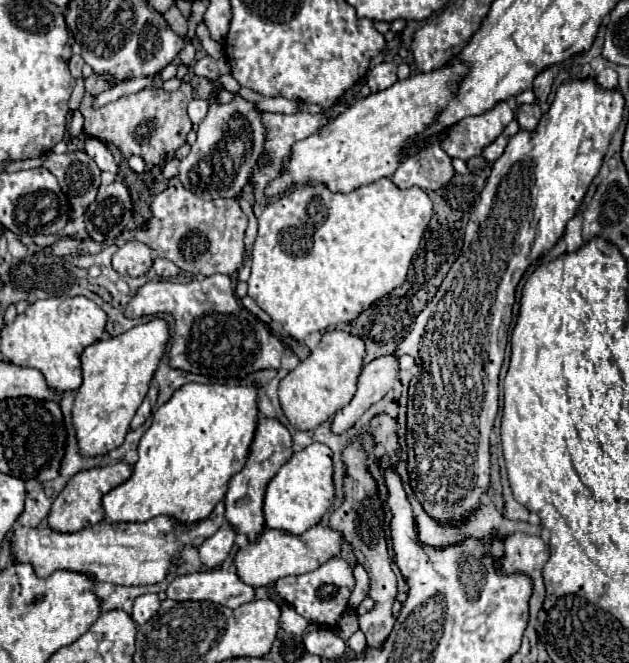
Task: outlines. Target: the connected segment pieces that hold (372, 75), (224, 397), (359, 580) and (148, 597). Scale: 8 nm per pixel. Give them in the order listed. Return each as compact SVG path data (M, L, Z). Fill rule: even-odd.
M386 62L374 66L368 72L368 78L366 78L366 84L368 84L370 92L374 92L374 94L390 88L396 82L398 82L398 78L396 78L396 66L394 64L386 64Z
M186 384L160 406L152 424L138 444L138 462L132 476L102 498L104 518L112 524L146 522L154 516L168 516L180 524L196 524L210 516L214 506L224 498L230 478L242 470L258 420L256 386L220 386L220 384Z
M360 562L354 566L354 576L356 576L356 586L354 586L354 592L350 596L352 610L356 610L356 604L368 596L368 572L364 570L364 566Z
M142 594L138 596L138 600L134 600L134 608L132 608L132 618L138 624L144 624L146 620L150 620L160 608L160 598L158 594Z

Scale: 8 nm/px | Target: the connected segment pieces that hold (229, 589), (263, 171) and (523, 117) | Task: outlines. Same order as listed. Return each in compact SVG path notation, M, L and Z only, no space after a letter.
M202 570L176 576L168 590L170 600L206 600L226 608L238 608L254 600L254 588L244 584L236 572L228 570Z
M344 104L332 106L328 116L326 116L326 114L316 114L316 116L312 116L312 114L306 114L306 112L296 112L296 114L292 114L292 116L286 116L286 114L270 114L270 112L262 114L262 122L264 122L264 126L266 126L266 142L264 142L264 150L268 152L270 162L268 162L264 168L260 168L256 174L252 174L256 204L268 202L268 198L264 196L264 186L266 186L272 178L276 178L276 176L282 172L282 166L284 166L284 162L288 160L288 154L290 154L290 146L292 146L294 142L298 142L298 140L302 140L302 138L314 134L316 130L320 130L328 120L336 118L342 110L344 110Z
M534 104L536 106L536 110L520 110L518 112L518 122L520 122L520 128L522 130L528 130L528 132L532 132L536 126L538 126L538 120L540 120L540 108L538 108L538 104Z

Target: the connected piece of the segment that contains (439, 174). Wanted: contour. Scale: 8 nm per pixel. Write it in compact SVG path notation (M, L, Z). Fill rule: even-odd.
M438 142L424 148L418 156L406 158L398 170L394 172L392 182L398 188L418 186L422 190L438 190L444 188L454 176L452 158L440 148Z

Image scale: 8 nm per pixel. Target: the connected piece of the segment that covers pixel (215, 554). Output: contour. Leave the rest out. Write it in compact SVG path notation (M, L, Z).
M230 524L220 526L220 530L216 534L212 534L210 538L206 538L198 548L202 564L208 568L222 564L234 546L234 538L236 538L236 532Z

